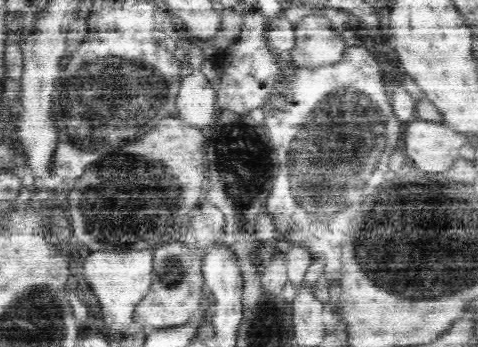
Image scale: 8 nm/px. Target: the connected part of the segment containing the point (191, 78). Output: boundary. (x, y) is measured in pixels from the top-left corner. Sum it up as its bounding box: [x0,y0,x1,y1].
[177,69,217,127]

